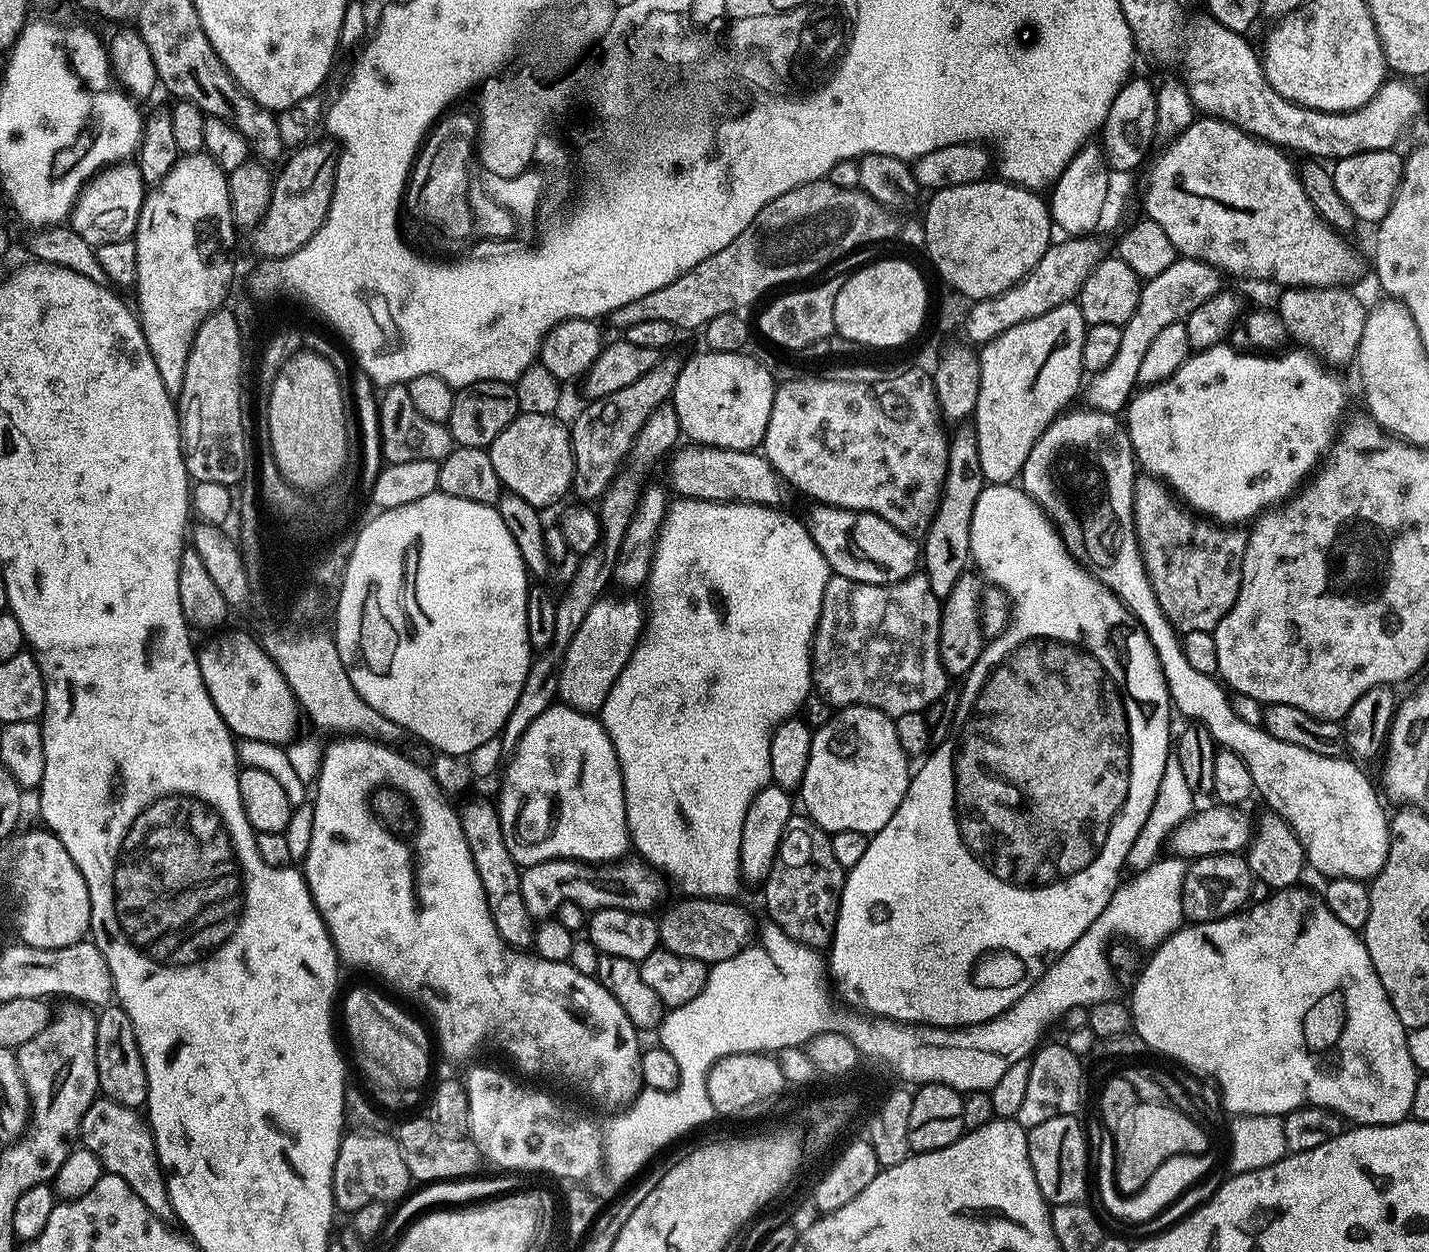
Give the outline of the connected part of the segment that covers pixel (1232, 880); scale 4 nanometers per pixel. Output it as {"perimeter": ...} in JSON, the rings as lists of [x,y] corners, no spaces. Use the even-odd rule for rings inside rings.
{"perimeter":[[[1219,852],[1217,856],[1203,856],[1200,860],[1191,861],[1182,882],[1183,919],[1193,924],[1205,924],[1211,920],[1237,915],[1249,903],[1253,879],[1247,859],[1240,854]]]}

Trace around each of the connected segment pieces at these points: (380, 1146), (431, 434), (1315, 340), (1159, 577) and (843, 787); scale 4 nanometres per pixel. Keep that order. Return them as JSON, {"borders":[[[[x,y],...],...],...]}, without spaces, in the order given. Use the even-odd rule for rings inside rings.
{"borders":[[[[348,1134],[341,1139],[332,1175],[332,1199],[339,1211],[341,1208],[346,1214],[353,1214],[367,1203],[391,1205],[409,1191],[408,1184],[406,1158],[402,1158],[400,1143],[391,1135]]],[[[407,383],[389,384],[383,389],[384,397],[378,400],[380,455],[388,464],[445,460],[452,453],[454,441],[447,424],[430,422],[430,418],[414,407]]],[[[1292,286],[1280,296],[1278,313],[1287,335],[1296,339],[1301,349],[1319,358],[1325,365],[1348,364],[1357,359],[1362,342],[1362,330],[1366,326],[1368,312],[1364,304],[1348,292],[1347,287],[1305,288]]],[[[1149,474],[1137,475],[1136,485],[1132,488],[1132,523],[1136,530],[1136,540],[1140,543],[1140,557],[1150,586],[1158,598],[1158,606],[1177,633],[1194,630],[1215,633],[1218,622],[1222,622],[1238,598],[1248,532],[1240,529],[1243,528],[1240,526],[1221,526],[1208,518],[1195,520],[1191,515],[1196,517],[1173,495],[1163,479]]],[[[851,704],[849,708],[833,711],[826,726],[815,729],[810,746],[810,762],[806,766],[804,780],[800,783],[798,795],[804,799],[803,811],[812,817],[819,828],[831,834],[842,830],[858,830],[875,834],[890,822],[898,810],[902,798],[908,793],[908,761],[910,757],[898,742],[895,719],[882,710]]]]}

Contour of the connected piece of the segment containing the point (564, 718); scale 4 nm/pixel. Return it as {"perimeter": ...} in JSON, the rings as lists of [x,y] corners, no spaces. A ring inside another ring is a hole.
{"perimeter":[[[553,703],[534,718],[503,765],[498,811],[506,850],[521,869],[547,860],[612,862],[630,846],[628,819],[624,809],[624,783],[608,731],[595,715],[579,712],[566,704]]]}

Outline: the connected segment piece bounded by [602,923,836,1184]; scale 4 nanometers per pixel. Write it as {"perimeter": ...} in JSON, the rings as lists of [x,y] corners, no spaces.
{"perimeter":[[[769,923],[764,932],[764,948],[749,946],[734,958],[711,965],[708,969],[708,981],[698,994],[686,1006],[671,1009],[660,1021],[659,1043],[678,1062],[680,1081],[674,1090],[659,1092],[653,1088],[644,1088],[633,1101],[630,1112],[612,1120],[602,1132],[602,1168],[616,1184],[624,1184],[631,1176],[639,1177],[649,1167],[648,1159],[656,1156],[671,1140],[687,1134],[691,1128],[700,1128],[711,1116],[717,1115],[715,1106],[710,1102],[708,1093],[708,1071],[715,1060],[723,1056],[732,1056],[735,1052],[758,1052],[770,1054],[782,1048],[795,1048],[810,1040],[817,1032],[836,1022],[835,1014],[826,1017],[826,998],[829,988],[824,981],[826,960],[815,948],[792,940],[777,924]]]}

